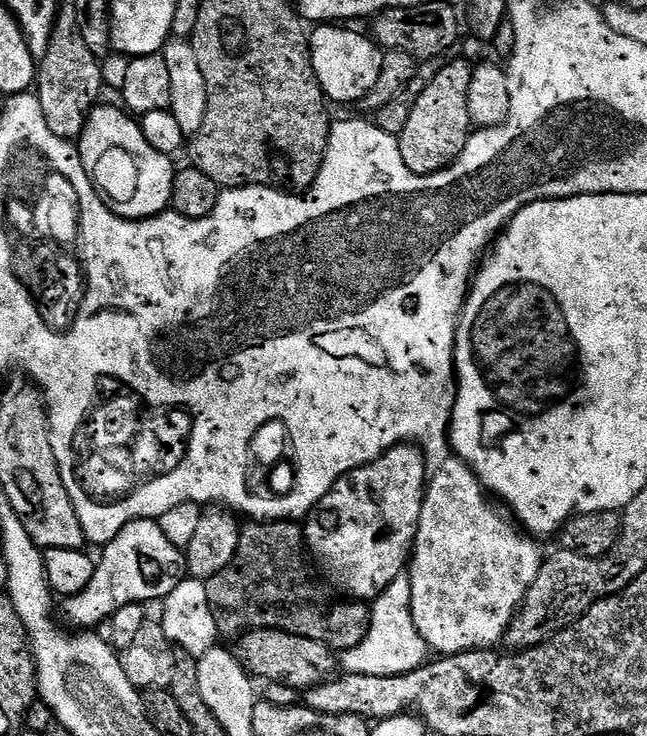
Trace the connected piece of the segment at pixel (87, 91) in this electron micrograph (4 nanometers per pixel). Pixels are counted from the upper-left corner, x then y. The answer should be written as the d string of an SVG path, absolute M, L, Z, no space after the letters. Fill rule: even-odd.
M61 15L52 29L48 52L39 57L34 85L34 94L40 99L46 126L50 126L58 138L75 141L88 121L88 113L97 107L101 99L100 87L104 84L100 64L98 57L90 54L86 42L78 39L75 19L71 15Z

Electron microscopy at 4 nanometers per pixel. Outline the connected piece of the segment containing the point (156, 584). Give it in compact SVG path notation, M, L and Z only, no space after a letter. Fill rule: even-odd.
M135 520L122 530L109 542L103 545L101 556L96 560L94 578L90 578L90 586L86 586L84 592L76 596L67 597L63 601L64 616L73 624L76 630L92 630L107 621L115 612L122 610L124 604L144 604L148 600L160 600L163 596L168 596L183 580L186 580L186 556L178 546L162 534L162 526L156 520Z

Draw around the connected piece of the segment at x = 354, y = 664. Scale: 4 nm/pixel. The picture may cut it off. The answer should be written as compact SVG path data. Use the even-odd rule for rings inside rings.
M407 575L394 578L390 586L377 600L370 604L368 633L358 646L343 653L338 664L344 672L354 674L374 674L375 676L397 676L413 672L425 663L430 649L418 634L412 617L412 591Z

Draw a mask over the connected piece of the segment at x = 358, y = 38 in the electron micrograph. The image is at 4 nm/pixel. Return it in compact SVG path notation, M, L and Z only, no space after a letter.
M320 26L310 36L312 49L312 65L318 78L320 88L329 101L337 100L340 104L352 104L363 101L370 90L374 90L374 82L378 82L378 74L382 74L382 58L384 52L367 35L351 32L348 26Z

